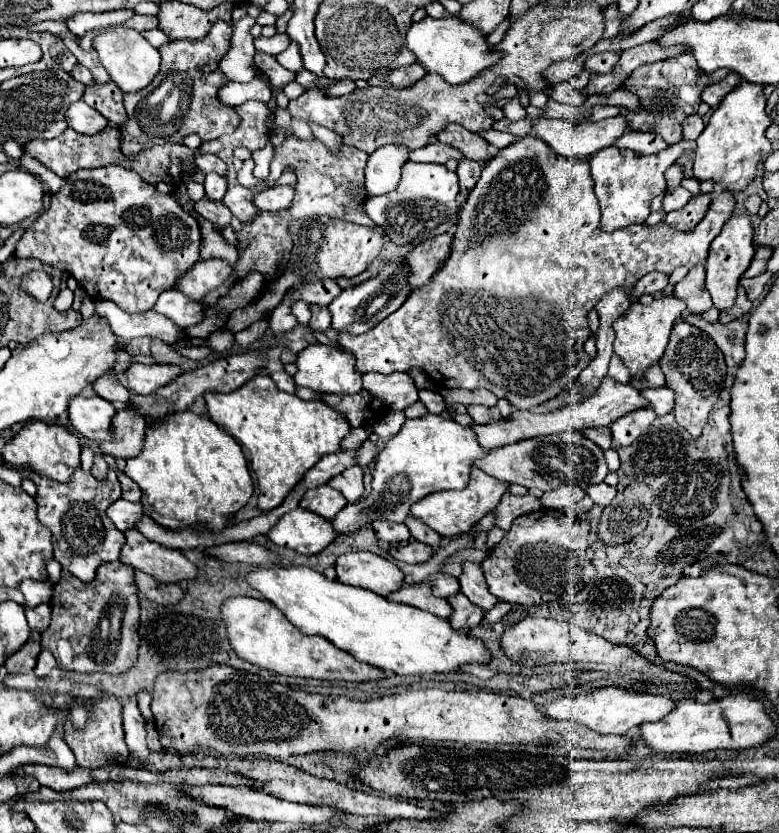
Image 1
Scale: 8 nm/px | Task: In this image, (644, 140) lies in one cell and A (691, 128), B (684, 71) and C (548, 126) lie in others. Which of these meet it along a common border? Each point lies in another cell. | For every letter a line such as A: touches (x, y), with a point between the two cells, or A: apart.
A: apart
B: touches (653, 133)
C: touches (621, 135)

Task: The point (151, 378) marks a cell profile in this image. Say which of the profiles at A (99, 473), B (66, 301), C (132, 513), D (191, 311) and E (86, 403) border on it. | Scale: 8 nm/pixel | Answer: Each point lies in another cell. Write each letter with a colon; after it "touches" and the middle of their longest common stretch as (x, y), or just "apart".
A: apart
B: apart
C: apart
D: apart
E: apart

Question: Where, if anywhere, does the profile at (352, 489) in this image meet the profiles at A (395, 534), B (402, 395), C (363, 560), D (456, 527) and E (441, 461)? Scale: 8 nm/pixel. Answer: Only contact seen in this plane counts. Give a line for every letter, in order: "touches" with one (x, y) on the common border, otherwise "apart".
A: apart
B: apart
C: apart
D: apart
E: touches (354, 501)

